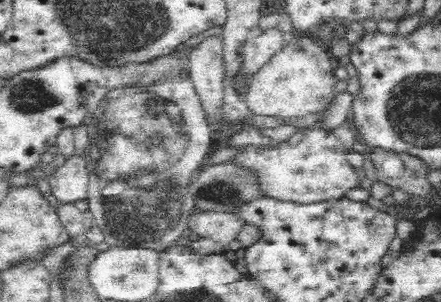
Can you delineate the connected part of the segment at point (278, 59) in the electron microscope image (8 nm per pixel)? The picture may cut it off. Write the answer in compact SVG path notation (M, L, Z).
M295 36L251 76L245 101L257 115L287 118L317 113L328 109L336 97L334 88L338 79L333 74L329 51L307 36Z

